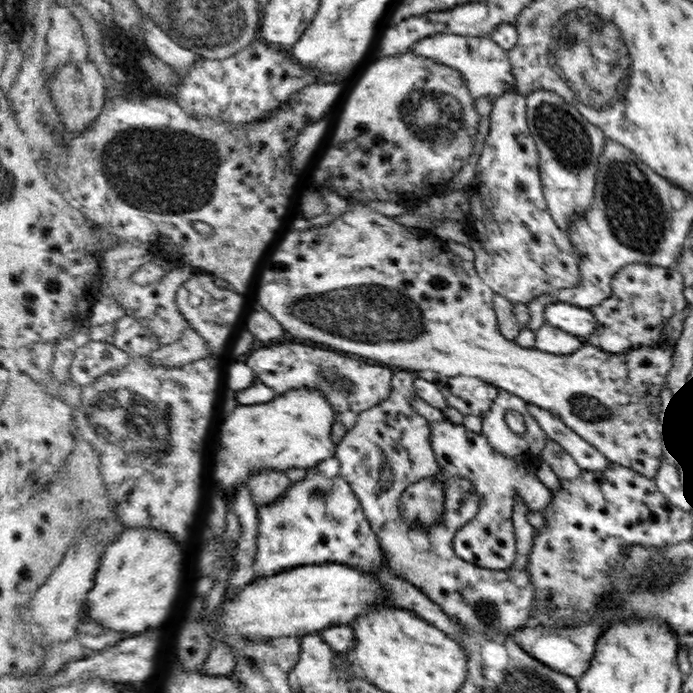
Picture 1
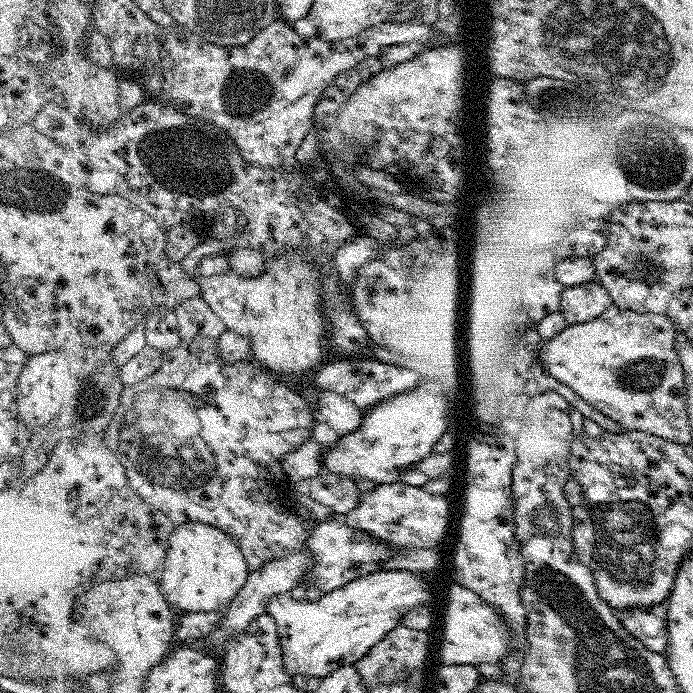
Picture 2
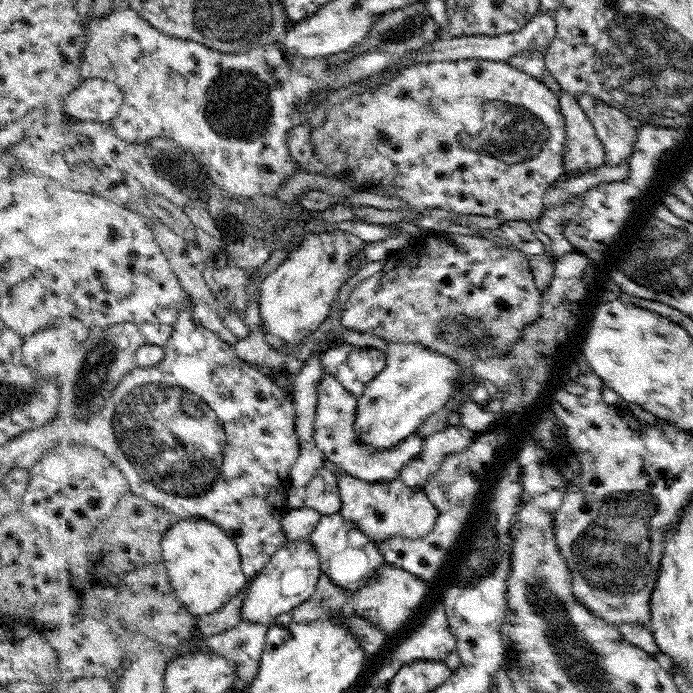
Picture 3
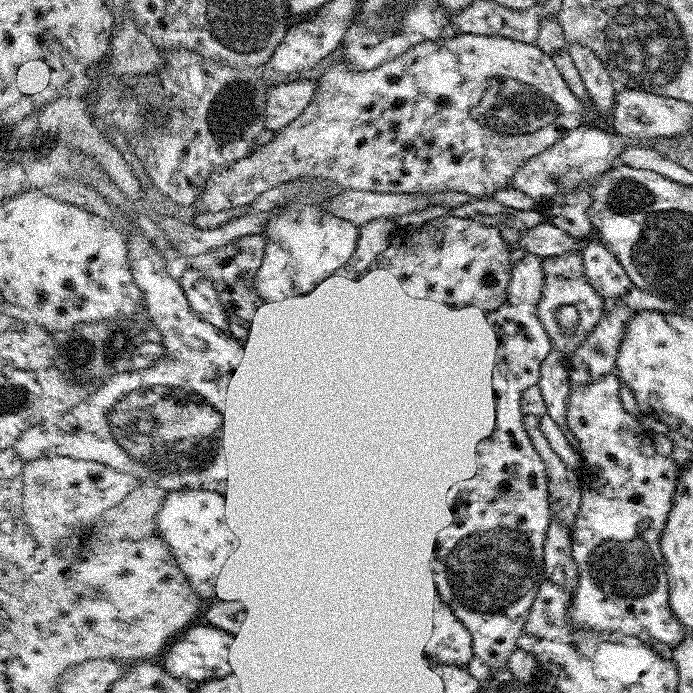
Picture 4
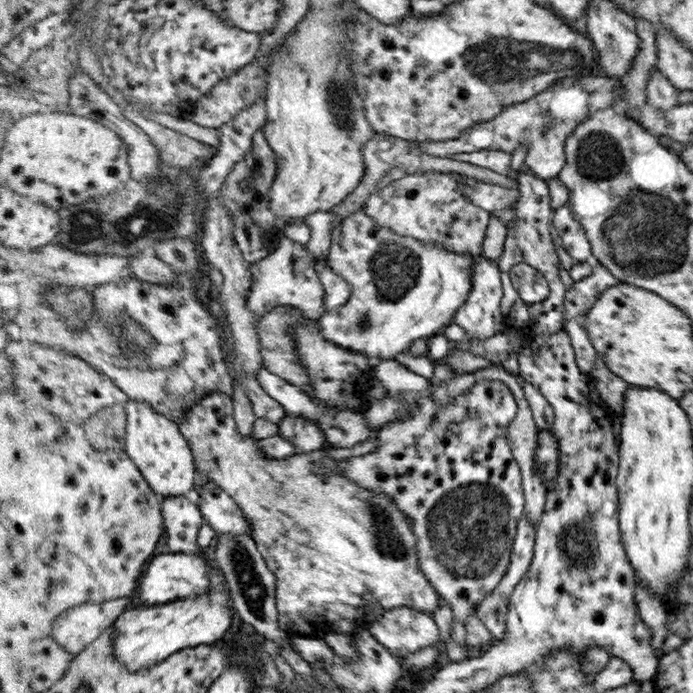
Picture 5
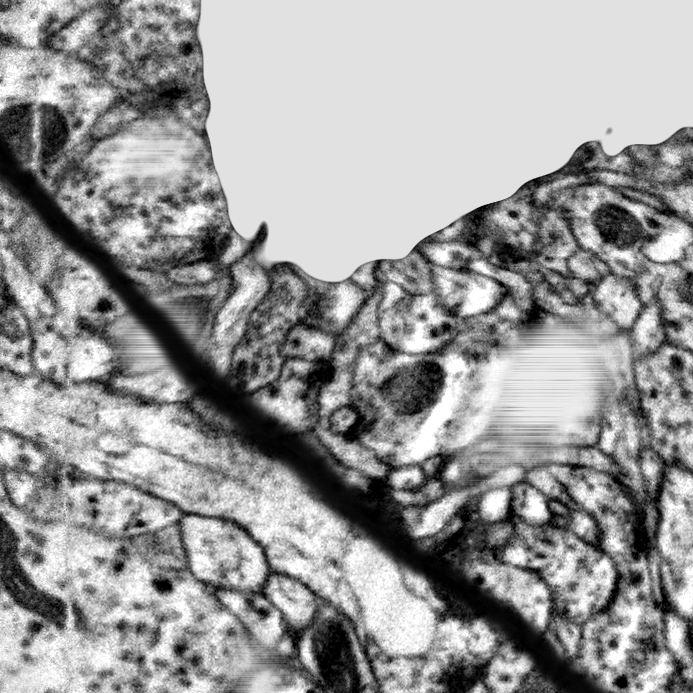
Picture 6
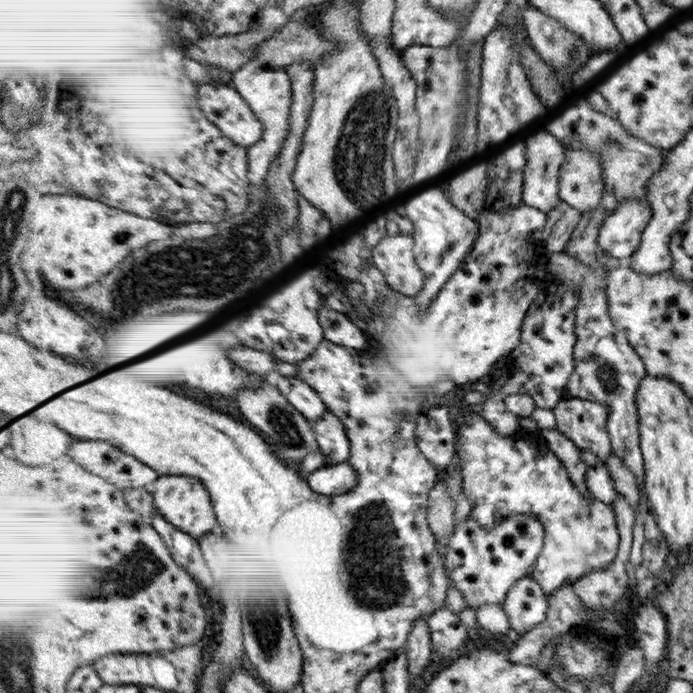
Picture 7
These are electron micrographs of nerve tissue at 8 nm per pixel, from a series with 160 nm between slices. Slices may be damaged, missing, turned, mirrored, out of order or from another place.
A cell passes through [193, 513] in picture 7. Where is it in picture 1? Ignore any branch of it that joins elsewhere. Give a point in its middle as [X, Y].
[141, 593]

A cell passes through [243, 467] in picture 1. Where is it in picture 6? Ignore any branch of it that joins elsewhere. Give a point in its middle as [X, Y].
[421, 408]

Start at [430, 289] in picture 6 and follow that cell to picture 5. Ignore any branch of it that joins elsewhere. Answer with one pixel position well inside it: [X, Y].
[385, 152]

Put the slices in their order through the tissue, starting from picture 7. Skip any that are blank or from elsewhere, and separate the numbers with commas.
7, 6, 5, 4, 3, 2, 1

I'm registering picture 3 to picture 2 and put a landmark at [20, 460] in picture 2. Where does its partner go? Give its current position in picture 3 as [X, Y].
[20, 448]

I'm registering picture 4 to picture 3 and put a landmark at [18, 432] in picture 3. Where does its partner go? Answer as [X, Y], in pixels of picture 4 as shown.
[4, 437]

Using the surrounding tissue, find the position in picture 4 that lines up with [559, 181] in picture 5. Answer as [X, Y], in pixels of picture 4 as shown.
[585, 215]

